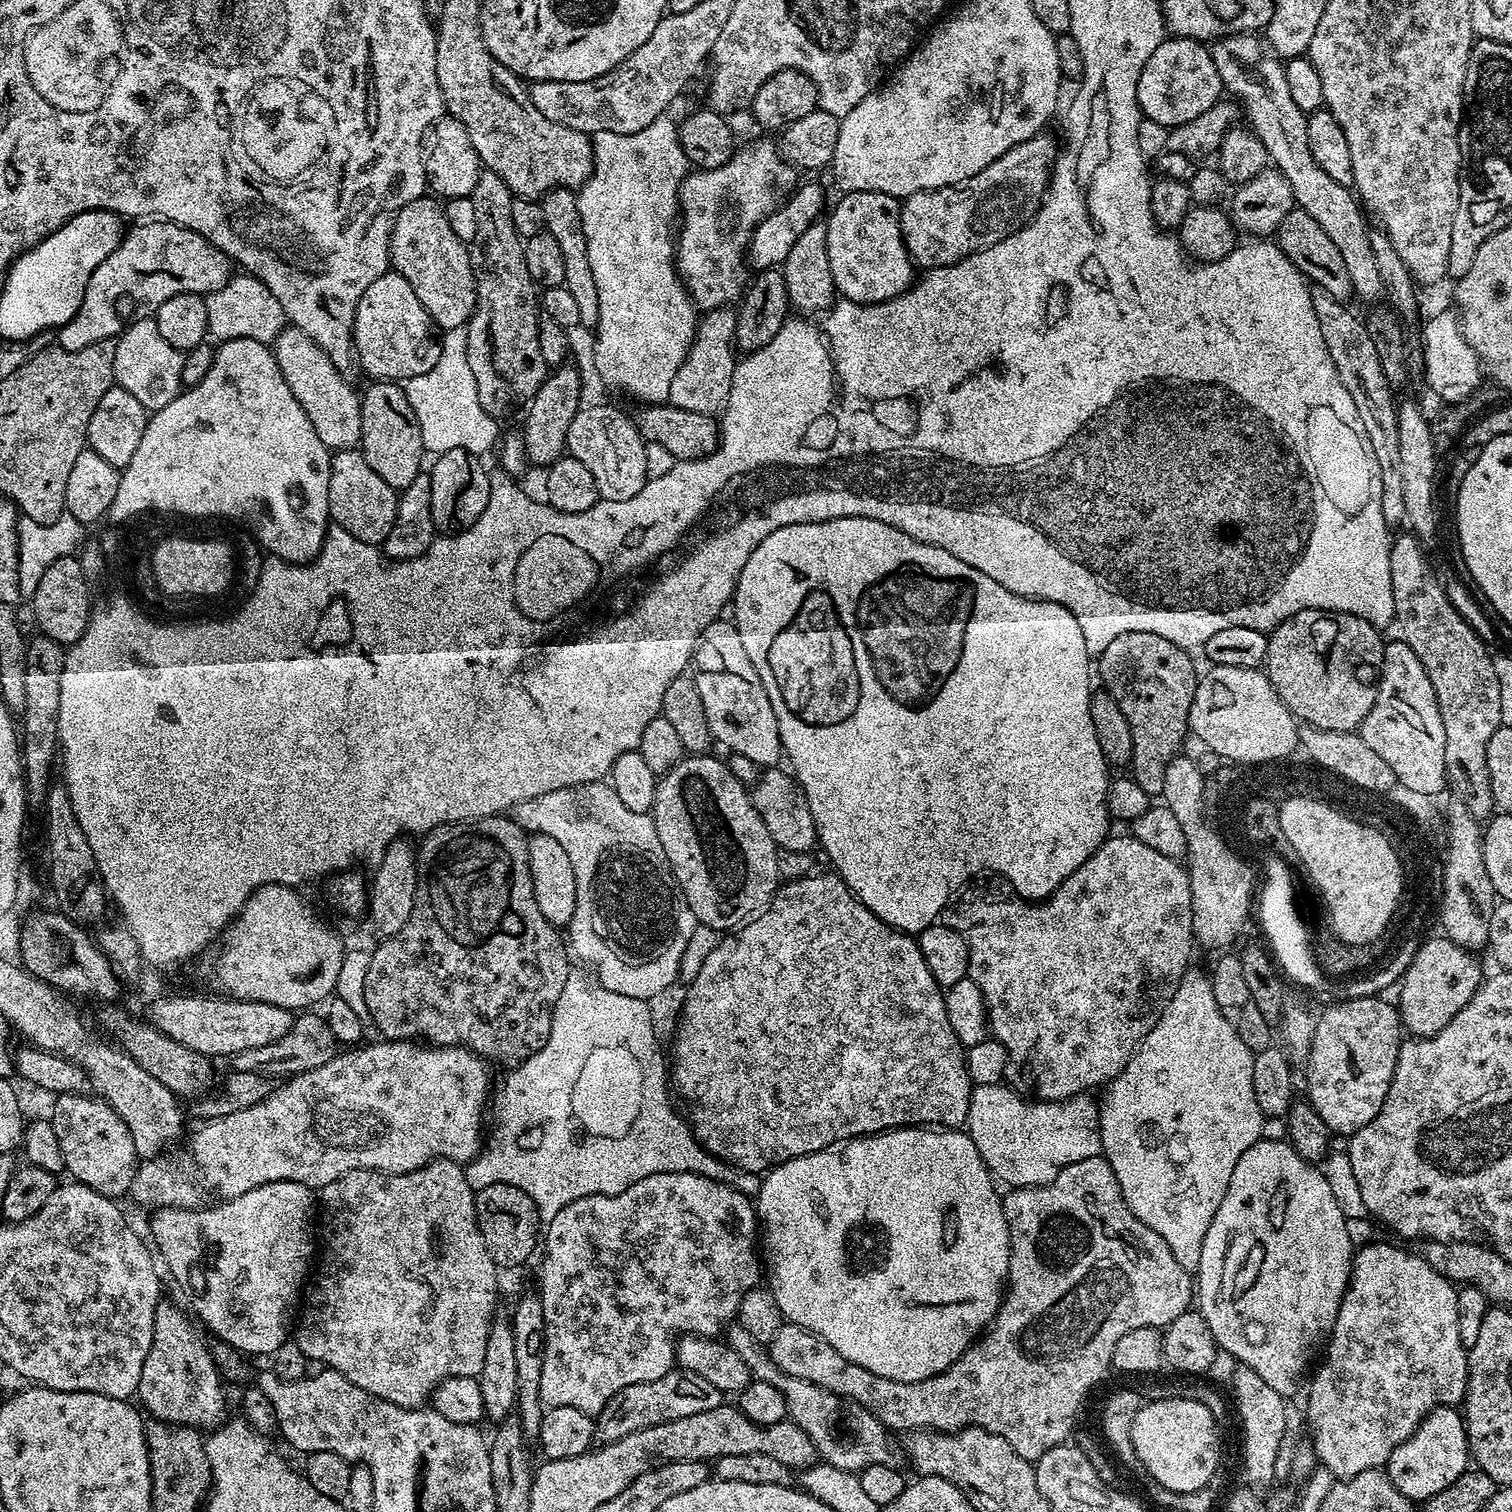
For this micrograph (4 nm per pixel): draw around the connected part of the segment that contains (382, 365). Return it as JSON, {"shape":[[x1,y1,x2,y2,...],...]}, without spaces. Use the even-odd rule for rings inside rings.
{"shape":[[395,270,382,274,370,286,366,286,366,294,358,302,358,310,354,314,352,327,352,347,355,359,364,367,364,372,373,381,390,380,403,382,429,372,434,362,438,362,440,353,440,336,435,324,432,323,430,314,426,314,426,306,418,302,418,294,414,294,414,286,402,278]]}

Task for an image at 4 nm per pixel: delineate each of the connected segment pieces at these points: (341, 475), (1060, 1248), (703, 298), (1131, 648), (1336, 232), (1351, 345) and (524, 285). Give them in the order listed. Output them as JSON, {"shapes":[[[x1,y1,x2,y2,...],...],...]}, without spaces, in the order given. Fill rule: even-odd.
{"shapes":[[[356,448,337,451,330,466,328,483,328,515,337,528,354,534,364,544,383,545,396,517,397,489,391,488,379,474,370,470,364,453]],[[1103,1155,1088,1158,1083,1162,1076,1162,1071,1166,1064,1167,1059,1172,1058,1178,1052,1179,1049,1184,1032,1188,1012,1188,1007,1192,1003,1195,1002,1199,1003,1214,1006,1218,1008,1236,1010,1237,1010,1262,1008,1263,1008,1278,1004,1299,1001,1300,1000,1308,996,1312,996,1318,992,1321,987,1331,977,1339,976,1343,971,1344,949,1368,942,1370,942,1374,934,1374,922,1382,906,1382,899,1385,898,1388,890,1378,882,1378,878,1374,870,1374,870,1370,866,1370,862,1366,842,1358,842,1354,838,1354,838,1350,834,1350,834,1346,830,1346,830,1342,826,1342,820,1336,814,1335,810,1330,787,1322,780,1325,778,1334,774,1334,772,1341,766,1345,769,1354,774,1358,778,1368,794,1378,802,1378,814,1386,822,1386,822,1390,830,1390,835,1396,844,1396,847,1400,853,1400,862,1406,866,1406,866,1410,870,1410,874,1414,874,1418,878,1418,889,1430,896,1434,899,1434,899,1432,908,1434,913,1430,957,1432,959,1428,985,1428,1002,1438,1006,1438,1006,1442,1010,1442,1010,1446,1014,1446,1014,1450,1018,1450,1018,1454,1022,1458,1033,1462,1040,1460,1042,1454,1046,1454,1046,1450,1057,1448,1059,1444,1065,1443,1073,1435,1074,1429,1077,1427,1078,1423,1076,1423,1075,1416,1079,1414,1080,1407,1083,1406,1084,1399,1088,1396,1088,1391,1107,1372,1110,1372,1112,1359,1114,1358,1114,1346,1118,1346,1118,1338,1123,1338,1125,1334,1130,1334,1130,1330,1142,1330,1143,1328,1159,1328,1163,1330,1176,1317,1178,1310,1191,1309,1194,1304,1194,1276,1193,1273,1188,1272,1182,1266,1178,1266,1178,1258,1174,1258,1174,1254,1170,1254,1170,1246,1166,1246,1166,1242,1162,1242,1162,1234,1154,1234,1154,1230,1144,1234,1142,1230,1139,1230,1142,1226,1134,1226,1134,1230,1132,1230,1132,1232,1136,1232,1134,1236,1124,1236,1126,1238,1124,1246,1128,1246,1128,1252,1130,1252,1130,1256,1136,1258,1134,1260,1136,1264,1128,1266,1122,1272,1116,1270,1116,1256,1102,1256,1102,1254,1098,1254,1096,1250,1090,1248,1090,1240,1078,1240,1076,1238,1078,1218,1080,1218,1082,1212,1090,1210,1090,1204,1094,1204,1098,1214,1104,1216,1104,1222,1108,1224,1108,1230,1120,1230,1116,1224,1122,1222,1122,1216,1124,1216,1125,1210,1128,1209,1126,1202,1122,1198,1118,1180,1114,1177,1114,1170],[896,1392,900,1392,900,1408,896,1408]],[[756,140,753,144,737,147,732,157,717,168,689,171,680,184,680,210,676,241,676,271,679,272,692,303,700,310,726,308,735,305,743,297,750,280,750,268,746,263,748,246,754,230,797,187,797,169,781,155,777,141]],[[1127,632,1118,634,1098,657,1098,680,1104,683,1103,691,1118,702,1118,710,1130,720,1130,738,1134,738,1130,776,1151,798,1161,795,1166,766,1179,749,1180,736,1168,720,1187,721,1194,702,1198,672,1192,669,1188,656,1189,649,1166,642,1158,634]],[[1250,32,1221,36,1211,45,1210,51,1227,95,1238,101,1243,115,1244,112,1248,115,1247,123,1262,146,1266,146,1271,167,1277,168,1290,182,1295,207,1310,214,1342,254,1343,265,1353,283,1353,293,1364,300,1381,299,1384,290,1377,259,1370,246,1370,224,1364,221,1365,209,1349,185,1334,182,1334,178,1314,162,1314,154,1310,154,1310,138,1306,135,1308,116,1298,110,1290,95,1285,61,1273,52,1267,39]],[[1312,284,1309,292,1331,362,1334,363,1339,381,1349,391,1350,398,1357,407,1370,446,1374,449,1374,458,1378,461,1382,481,1382,516,1390,528,1396,528,1396,525,1405,521,1406,514,1395,391,1389,386,1389,380,1383,373,1382,362,1379,361,1378,350,1375,349,1367,323,1348,310,1343,301,1332,298,1324,288]],[[484,170,477,175,476,185,472,187,471,198,474,202,476,229,478,229,470,242,472,268,476,272,476,309,472,317,468,319,466,325,468,329,466,354,470,358,470,370,474,373,474,382,478,382,478,402,482,402,482,410,486,410,486,414,490,414,491,416,503,418,507,412,514,411,519,404,524,406,531,401,533,394,542,386,545,376,549,375,550,365,542,358,542,349,538,346,538,334,540,333,540,322,538,319,538,286,530,278,530,270,526,270,524,240,518,234,518,230,514,230,514,214,510,214,510,206,514,199,512,191,508,189,506,182,502,182,502,178,498,178,496,172]]]}

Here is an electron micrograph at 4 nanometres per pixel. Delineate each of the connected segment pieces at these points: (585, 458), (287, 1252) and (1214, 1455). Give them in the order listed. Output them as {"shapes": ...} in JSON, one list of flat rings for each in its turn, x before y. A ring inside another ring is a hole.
{"shapes":[[[592,404,581,407,579,412,574,414,574,422,570,422,570,430,566,434,566,452,582,462,586,469,594,476,594,483,599,492,599,499,610,502,626,502,634,500,642,490,642,486,649,480,648,472,648,451,649,445,639,428,636,427,635,419,624,412,619,412,612,404]],[[279,1180,254,1186,254,1190,246,1190,246,1194,216,1203,220,1204,213,1208,155,1209,151,1213,155,1251,162,1264,164,1259,169,1274,176,1279,185,1298,192,1303,195,1319,201,1325,204,1323,219,1343,228,1344,241,1354,249,1352,252,1356,271,1357,278,1346,290,1339,290,1329,305,1287,304,1275,310,1272,308,1259,314,1256,314,1232,308,1229,308,1223,314,1220,313,1189,298,1182]],[[1150,1401,1144,1403,1138,1410,1138,1414,1134,1414,1134,1424,1130,1426,1130,1438,1134,1440,1134,1450,1142,1462,1145,1473,1153,1481,1160,1483,1169,1492,1200,1491,1221,1467,1220,1436,1216,1433,1216,1427,1218,1427,1218,1421,1202,1402]]]}

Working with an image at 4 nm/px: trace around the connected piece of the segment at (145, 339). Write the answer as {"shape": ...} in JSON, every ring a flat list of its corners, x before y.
{"shape":[[141,318,119,333,114,350,114,380,122,390,130,390,149,413,157,412,162,406,170,406,174,398,181,395,183,361,184,353,158,334,155,319]]}

